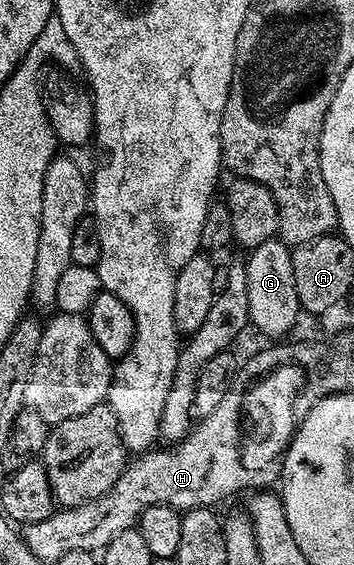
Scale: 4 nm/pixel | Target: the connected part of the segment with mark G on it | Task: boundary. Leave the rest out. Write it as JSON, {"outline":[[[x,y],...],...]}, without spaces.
{"outline":[[[278,238],[266,240],[253,248],[245,260],[248,283],[251,324],[269,340],[281,340],[289,333],[301,314],[297,298],[296,282],[293,281],[292,251]]]}

